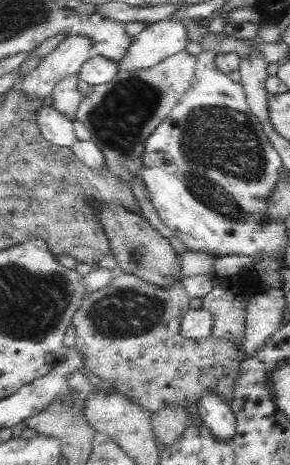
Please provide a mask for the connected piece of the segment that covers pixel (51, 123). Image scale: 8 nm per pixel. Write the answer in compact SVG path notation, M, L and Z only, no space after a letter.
M53 104L40 107L34 115L36 126L40 134L49 140L53 147L63 146L64 148L77 140L73 130L73 120L67 115L59 112Z

